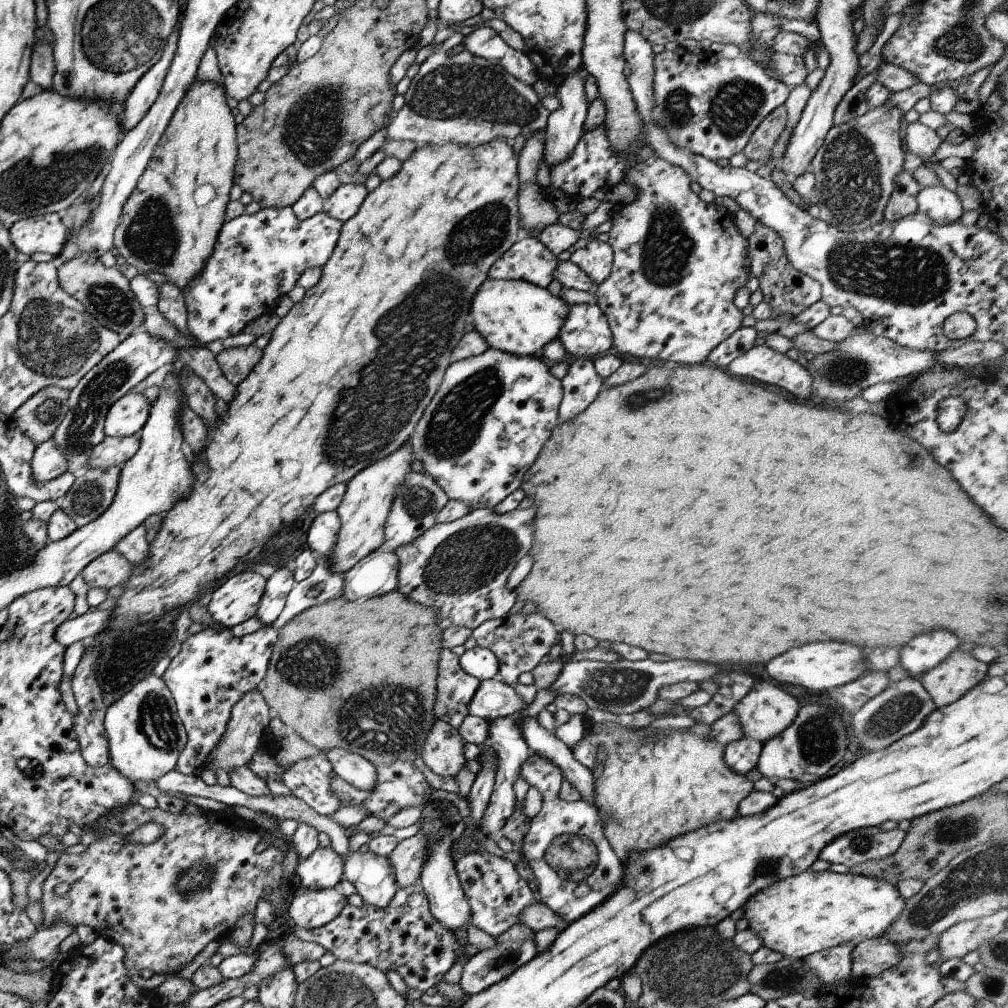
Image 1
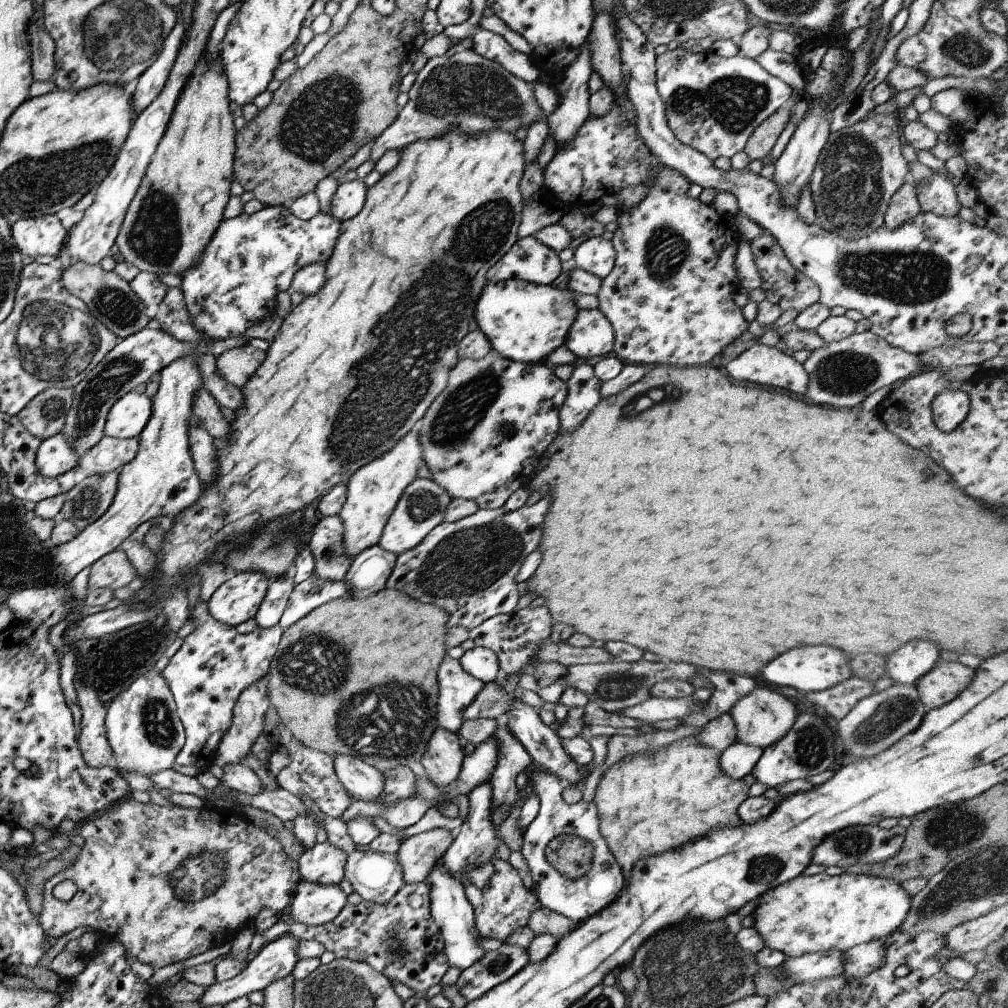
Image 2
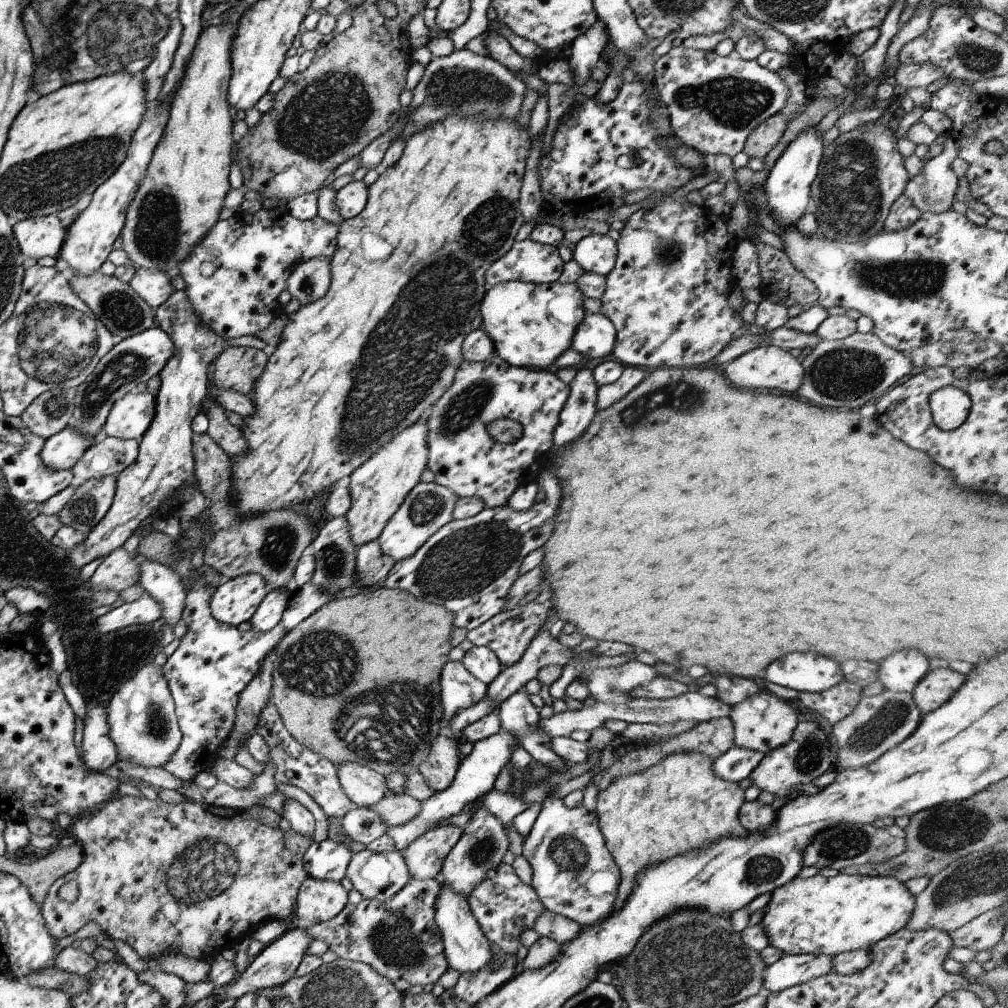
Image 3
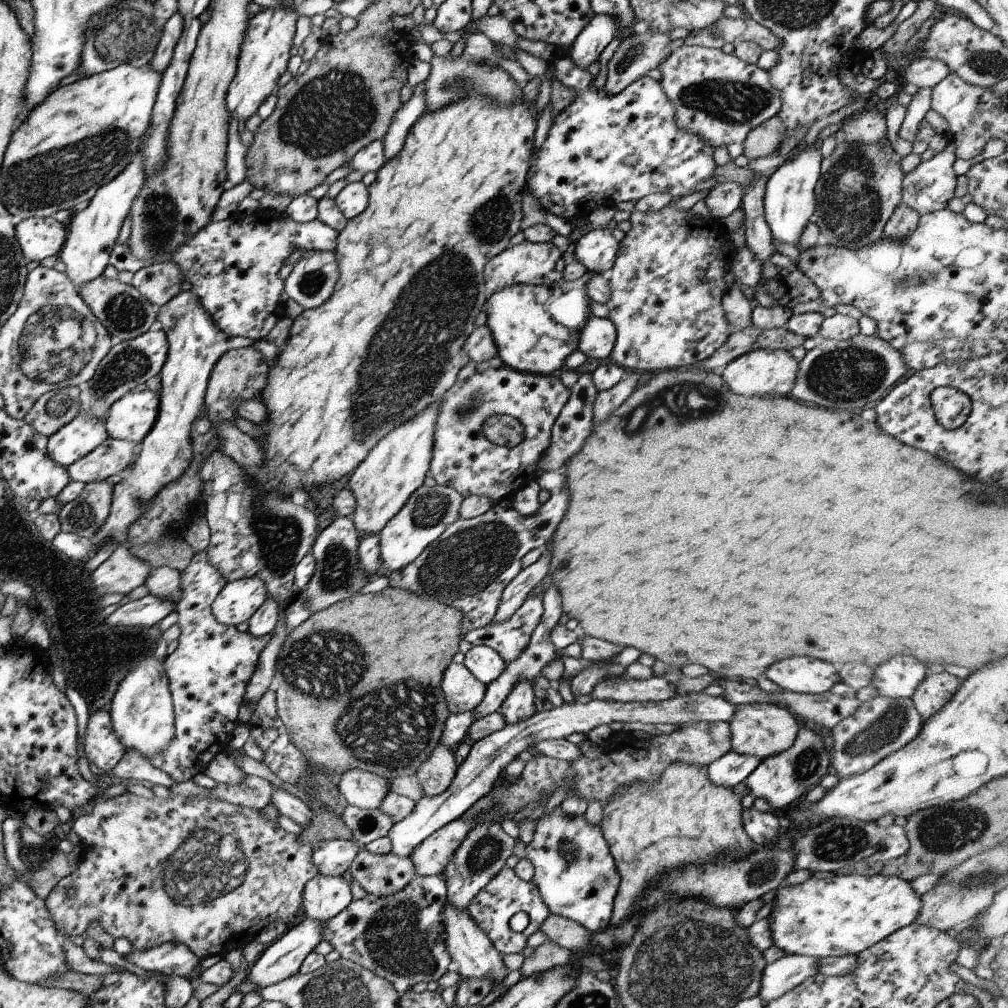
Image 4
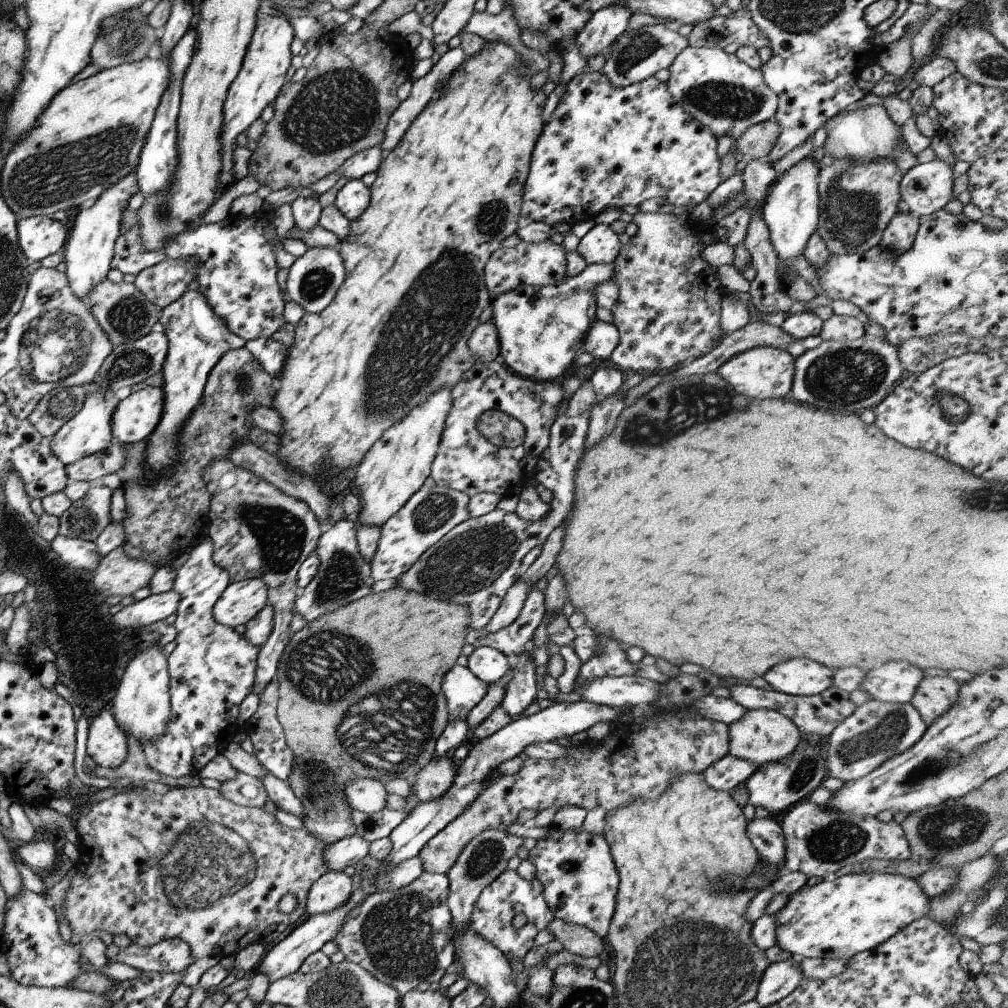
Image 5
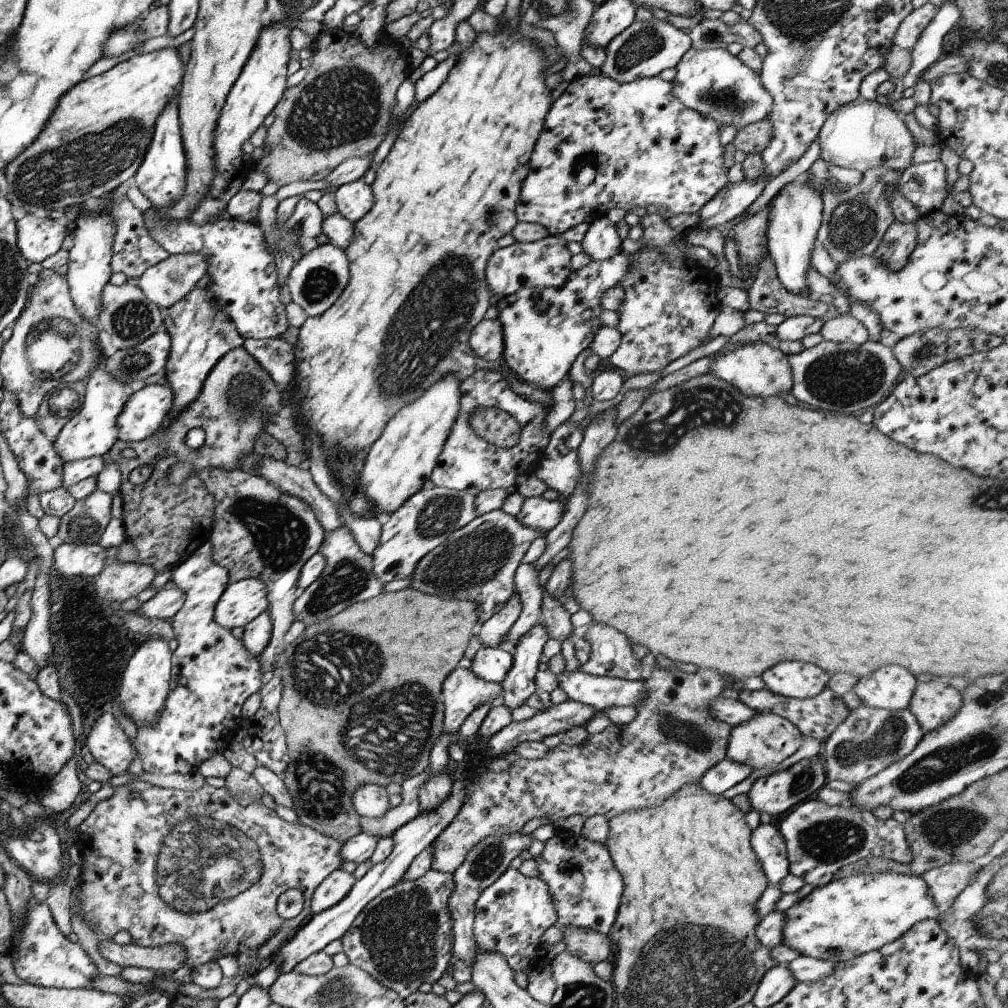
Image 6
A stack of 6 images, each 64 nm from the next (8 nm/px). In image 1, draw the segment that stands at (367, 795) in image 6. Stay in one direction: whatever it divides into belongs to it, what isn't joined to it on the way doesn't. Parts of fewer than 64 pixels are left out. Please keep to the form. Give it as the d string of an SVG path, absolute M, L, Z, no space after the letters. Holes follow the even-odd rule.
M332 748L324 752L332 772L360 791L370 791L376 783L375 765L354 752Z

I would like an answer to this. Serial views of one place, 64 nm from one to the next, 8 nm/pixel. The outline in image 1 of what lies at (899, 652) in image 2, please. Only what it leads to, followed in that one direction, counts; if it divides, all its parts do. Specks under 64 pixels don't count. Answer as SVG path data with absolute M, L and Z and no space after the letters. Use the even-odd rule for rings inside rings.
M945 627L925 631L901 646L898 665L907 670L910 677L923 674L955 651L959 643L960 638Z

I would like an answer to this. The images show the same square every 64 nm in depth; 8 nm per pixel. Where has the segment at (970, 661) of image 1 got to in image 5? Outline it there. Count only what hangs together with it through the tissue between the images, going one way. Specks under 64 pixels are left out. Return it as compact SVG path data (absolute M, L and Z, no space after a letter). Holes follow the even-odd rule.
M949 675L923 677L918 682L910 703L926 726L958 699L958 686Z

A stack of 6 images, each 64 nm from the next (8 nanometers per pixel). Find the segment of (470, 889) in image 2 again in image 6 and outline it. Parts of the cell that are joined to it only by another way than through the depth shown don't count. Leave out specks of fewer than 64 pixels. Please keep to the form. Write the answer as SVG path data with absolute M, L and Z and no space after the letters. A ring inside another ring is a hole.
M507 867L475 901L472 933L477 949L502 954L513 972L526 972L539 936L556 922L555 908L547 885L539 877L524 877L517 869Z

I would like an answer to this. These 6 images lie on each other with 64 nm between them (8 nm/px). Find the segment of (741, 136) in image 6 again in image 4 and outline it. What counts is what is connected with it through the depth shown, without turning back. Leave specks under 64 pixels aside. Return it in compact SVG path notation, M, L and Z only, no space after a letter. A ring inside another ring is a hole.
M777 115L752 128L742 142L742 154L750 161L754 158L770 156L784 137L786 128Z

